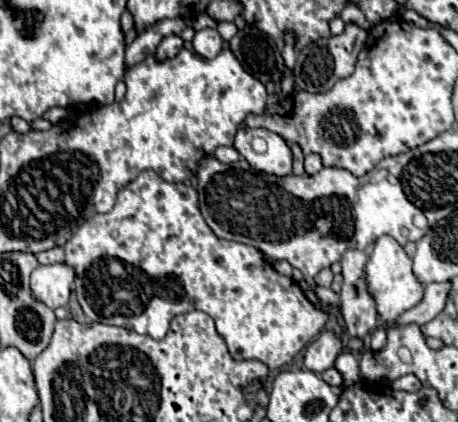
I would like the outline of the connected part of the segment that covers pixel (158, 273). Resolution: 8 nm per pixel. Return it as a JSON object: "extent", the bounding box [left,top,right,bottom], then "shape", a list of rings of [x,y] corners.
{"extent":[64,170,328,368],"shape":[[[146,170],[142,174],[138,174],[136,180],[132,180],[128,186],[124,186],[118,192],[116,204],[112,208],[112,212],[108,214],[96,214],[90,220],[86,220],[80,230],[64,244],[64,252],[66,252],[66,264],[74,268],[76,278],[74,278],[74,292],[78,298],[78,304],[82,306],[84,314],[92,320],[92,322],[102,322],[102,324],[112,324],[112,326],[122,326],[128,330],[134,330],[138,334],[148,334],[156,340],[160,340],[162,336],[166,336],[170,320],[178,314],[186,314],[192,310],[200,310],[212,316],[212,320],[216,322],[218,334],[226,340],[230,354],[236,360],[262,360],[268,368],[280,368],[286,366],[316,334],[320,334],[320,330],[324,328],[328,314],[322,310],[316,310],[310,300],[304,296],[304,292],[300,290],[300,286],[294,286],[292,278],[286,278],[282,274],[278,274],[262,256],[262,252],[258,252],[254,246],[246,246],[246,244],[238,244],[232,240],[220,240],[214,236],[214,232],[210,232],[210,228],[206,228],[206,222],[200,216],[198,210],[198,194],[192,186],[184,186],[184,184],[170,184],[164,182],[158,174],[154,174],[152,170]]]}

